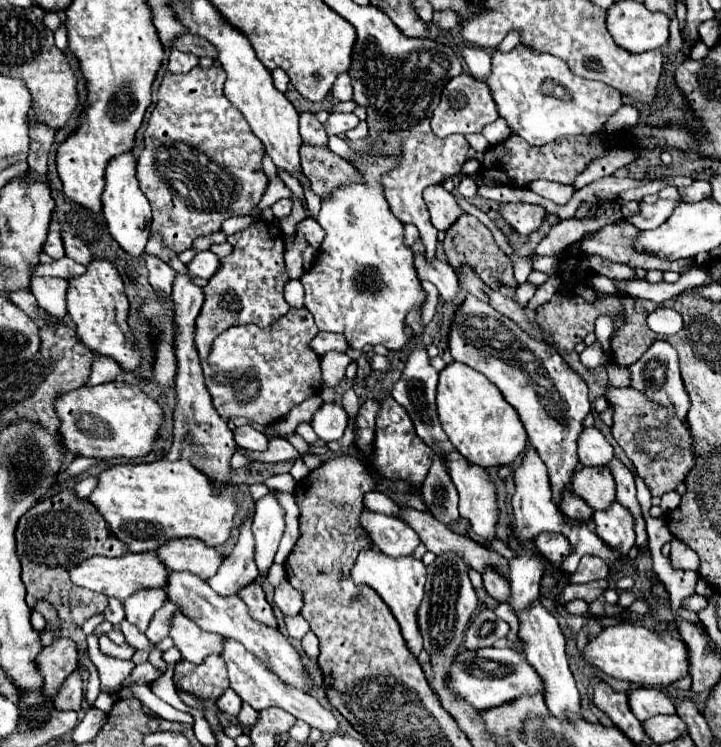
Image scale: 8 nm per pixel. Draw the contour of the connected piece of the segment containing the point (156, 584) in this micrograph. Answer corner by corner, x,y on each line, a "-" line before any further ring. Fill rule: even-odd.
144,552
144,554
126,554
120,558
106,558
106,556
92,556
84,560
80,566
76,566
70,572
70,578
74,584
102,592
110,598
118,598
120,602
128,600
138,590
150,590
150,588
166,588
170,570
164,566
164,562
158,558
156,552

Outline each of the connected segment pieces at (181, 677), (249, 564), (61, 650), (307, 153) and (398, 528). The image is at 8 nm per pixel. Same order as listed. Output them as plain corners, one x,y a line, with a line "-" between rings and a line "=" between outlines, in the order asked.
216,654
208,656
202,664
180,662
174,672
174,682
182,690
192,692
198,698
212,698
212,700
218,700
222,692
230,686
224,660
=
248,514
244,524
240,526
240,538
238,538
232,554
228,558
224,558
218,574
208,580
212,590
218,592
220,596
234,596
242,588
246,588
246,584
250,584
258,578
256,564
252,562
254,538
250,532
250,522
252,522
252,514
=
56,638
40,652
36,662
44,674
44,694
52,698
66,676
78,668
78,646
70,638
=
300,146
300,156
304,160
304,174
310,180
310,186
316,196
328,200
336,188
350,186
362,180
360,172
348,160
332,154
324,146
=
370,512
362,518
362,522
370,530
372,542
376,542
376,546
390,558
412,556
420,544
418,534
398,518

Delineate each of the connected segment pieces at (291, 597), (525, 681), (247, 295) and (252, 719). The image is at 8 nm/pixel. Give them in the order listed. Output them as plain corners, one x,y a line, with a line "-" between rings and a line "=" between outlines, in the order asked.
284,580
280,586
276,586
274,602
286,616
298,616
302,612
302,598
296,588
288,580
=
480,648
480,650
462,650
454,658
448,670
448,688
476,710
488,710
492,706
510,702
520,694
542,692
542,682
538,674
532,670
532,666
528,664
528,660
522,654
516,654
516,650
=
256,222
246,230
228,236
234,252
222,258
222,268
216,278
204,288
206,300
196,318
194,342
200,360
206,360
212,350
212,342
232,324
256,324
268,328
274,320
282,318
290,306
284,300
284,284
288,274
284,274
284,234
270,222
=
244,702
244,704
242,704
242,710
240,710
240,714
238,714
238,726
240,726
242,730
250,730
250,728
256,724
256,720
258,720
258,712
252,710
252,708

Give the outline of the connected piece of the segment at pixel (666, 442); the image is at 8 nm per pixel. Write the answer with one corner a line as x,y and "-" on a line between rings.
630,386
608,390
604,396
614,406
612,436
636,466
638,476
646,482
652,496
662,496
664,492
674,490
692,468
692,436
688,426
680,422
672,410
648,402
648,398
636,394

